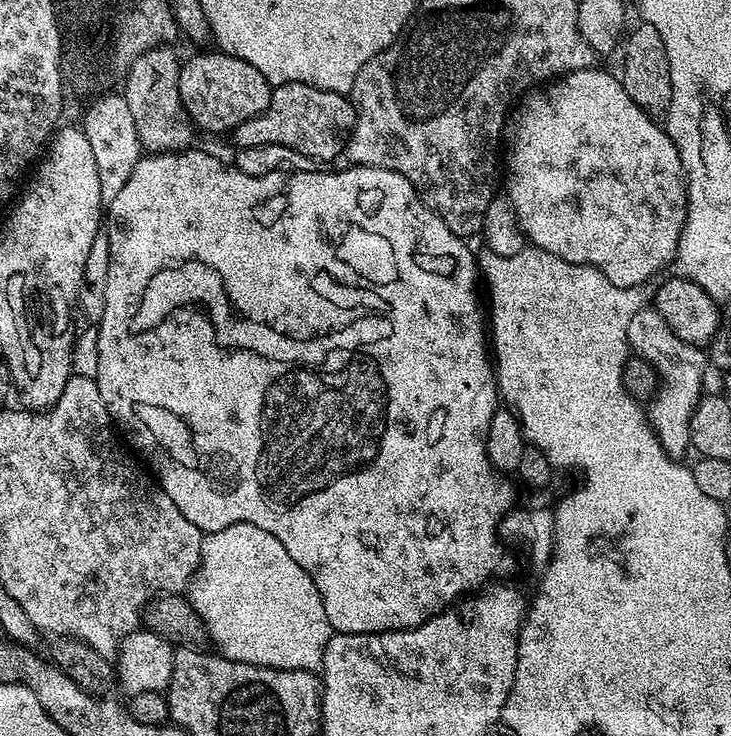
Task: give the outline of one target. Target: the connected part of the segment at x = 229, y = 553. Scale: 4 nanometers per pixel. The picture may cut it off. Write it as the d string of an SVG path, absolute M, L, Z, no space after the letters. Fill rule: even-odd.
M231 524L217 532L207 533L200 555L198 574L192 577L192 583L187 589L186 596L191 600L196 613L202 618L208 631L208 640L211 643L216 643L215 651L227 660L237 660L243 664L257 664L263 668L281 668L282 670L316 670L324 663L324 651L334 633L326 618L326 606L322 606L318 586L310 578L310 574L306 574L306 570L302 570L302 566L298 566L298 562L294 562L294 558L290 558L290 554L286 554L286 546L282 546L282 542L278 542L278 538L274 538L274 534L270 534L258 526Z

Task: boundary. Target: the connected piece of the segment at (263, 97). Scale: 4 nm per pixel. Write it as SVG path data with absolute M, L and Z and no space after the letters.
M223 50L215 51L200 52L181 63L178 90L182 94L182 106L197 129L228 134L242 122L266 110L273 85L268 84L250 62L242 62L242 58Z

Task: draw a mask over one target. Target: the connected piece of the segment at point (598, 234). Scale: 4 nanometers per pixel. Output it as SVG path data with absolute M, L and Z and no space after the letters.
M600 66L570 72L566 76L553 79L547 86L533 87L519 97L504 125L502 144L505 149L508 147L508 172L512 175L506 195L514 206L514 214L518 214L525 241L531 247L546 250L571 264L589 264L591 268L597 268L614 286L623 288L647 285L647 280L655 272L662 271L667 264L669 267L676 259L676 247L688 217L688 183L684 177L682 158L678 158L678 146L674 146L667 131L656 124L659 123L644 113L638 102L630 98L630 94L626 94L621 77L603 72Z

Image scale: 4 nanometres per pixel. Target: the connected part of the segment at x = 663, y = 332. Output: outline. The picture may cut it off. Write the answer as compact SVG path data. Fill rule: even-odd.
M645 306L642 310L638 310L638 314L630 318L630 326L626 326L626 334L629 349L646 362L650 362L658 377L656 392L646 404L648 425L669 456L683 457L683 452L689 451L692 442L690 434L692 415L705 391L705 353L695 344L682 342L682 338L678 338L678 334L674 334L674 330L666 326L662 314L658 314L654 306Z

